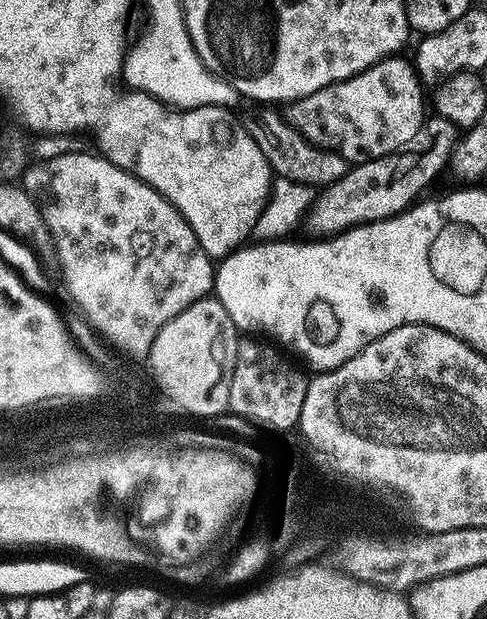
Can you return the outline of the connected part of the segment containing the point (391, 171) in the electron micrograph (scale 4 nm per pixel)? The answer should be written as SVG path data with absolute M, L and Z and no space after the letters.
M450 121L440 123L440 139L436 139L436 147L430 143L422 146L421 151L416 149L405 149L395 151L386 157L371 159L365 163L349 166L348 172L338 181L329 184L317 198L311 212L310 219L320 226L320 235L331 237L349 231L352 227L359 227L361 223L377 222L380 219L390 218L391 215L402 214L405 210L417 202L425 194L424 190L435 181L440 170L449 166L452 157L452 148L448 145L448 139L457 142L458 128L454 125L448 127Z

